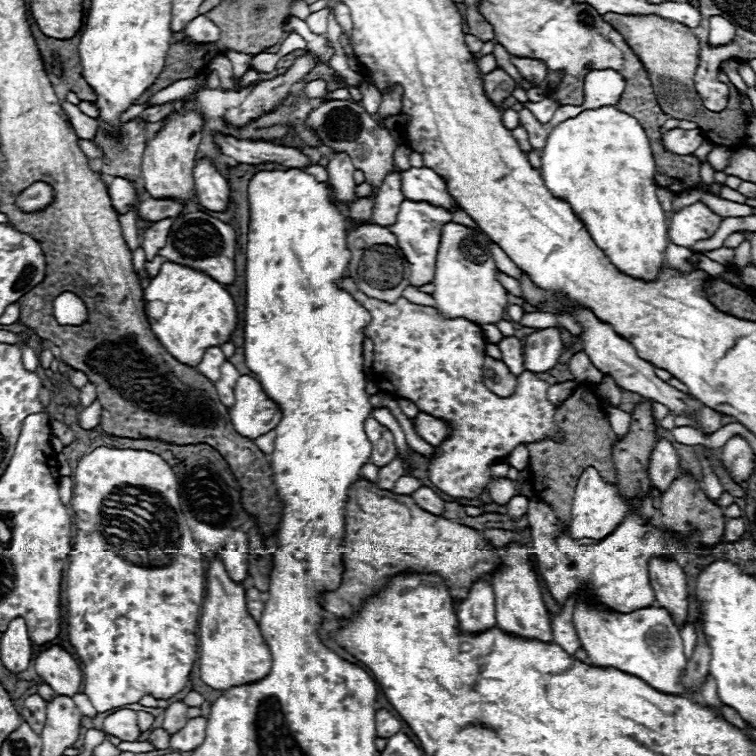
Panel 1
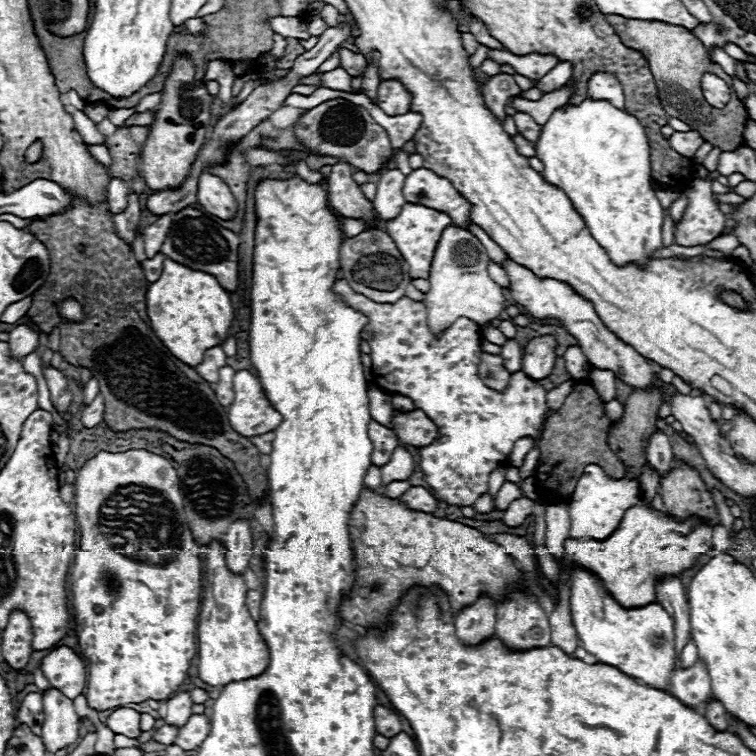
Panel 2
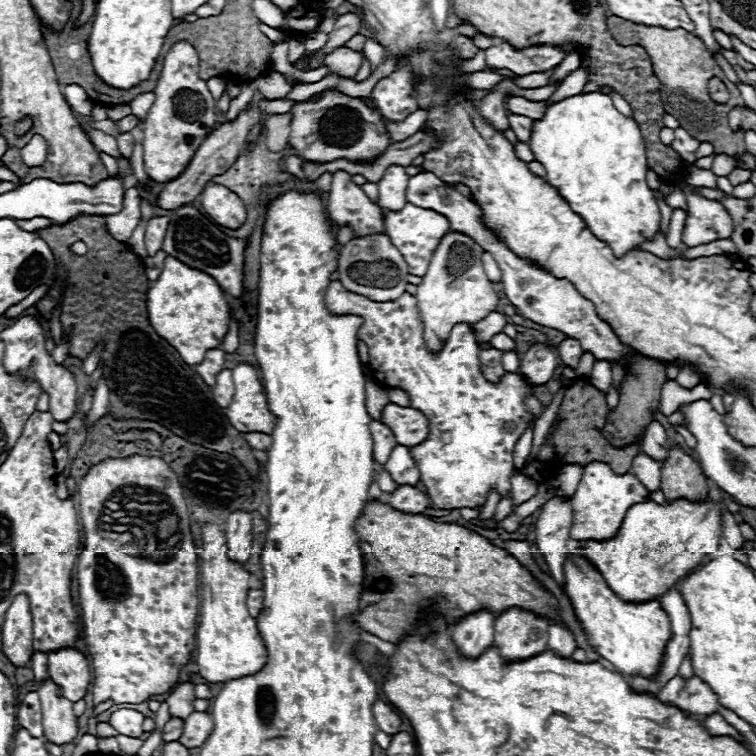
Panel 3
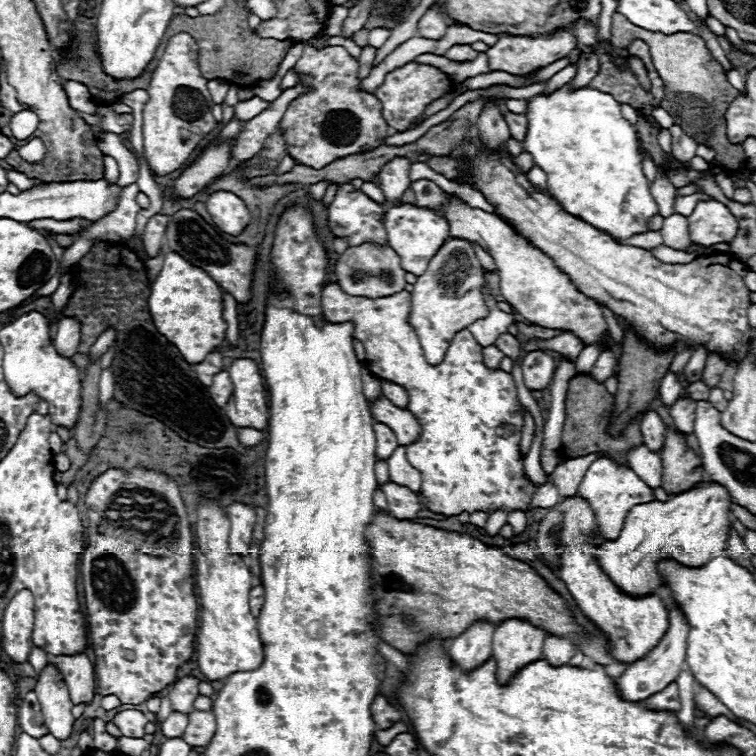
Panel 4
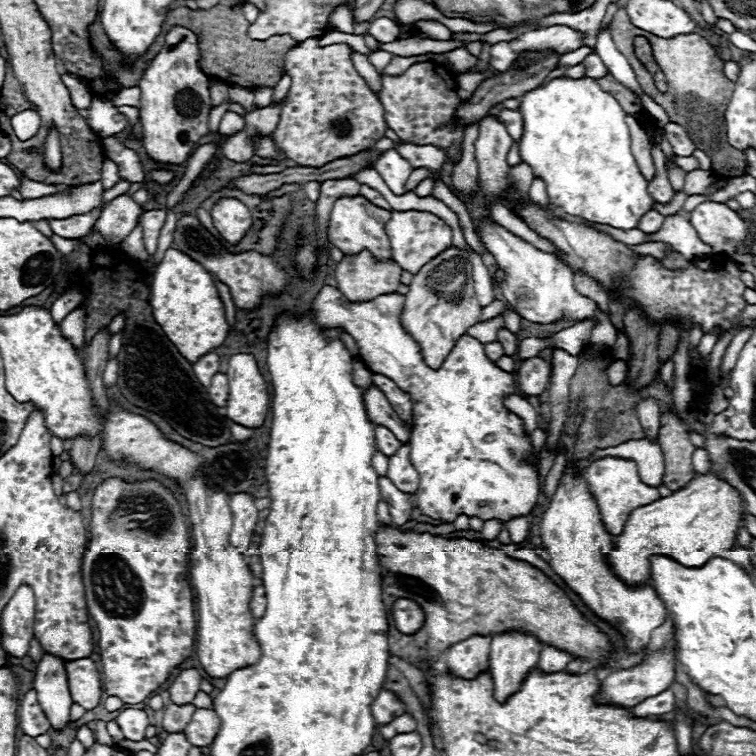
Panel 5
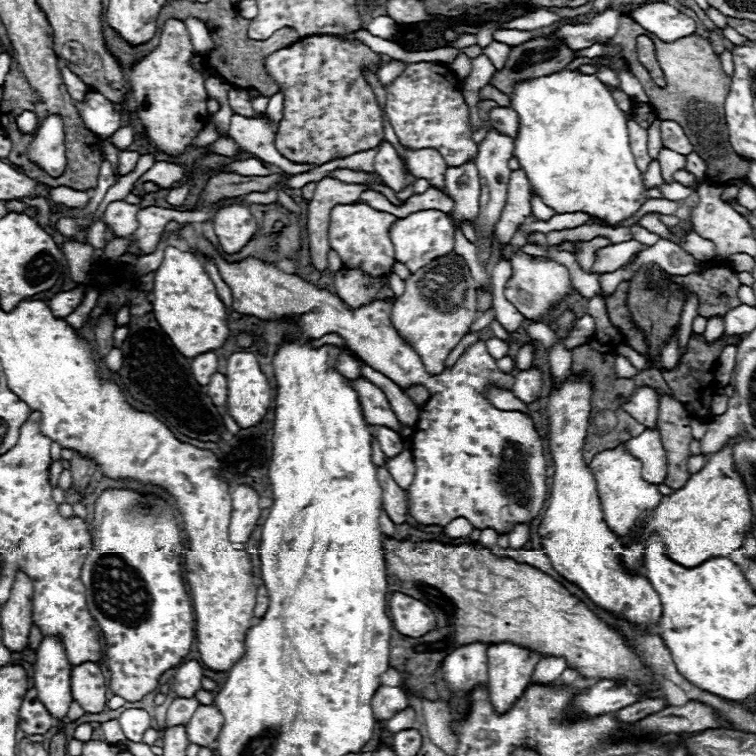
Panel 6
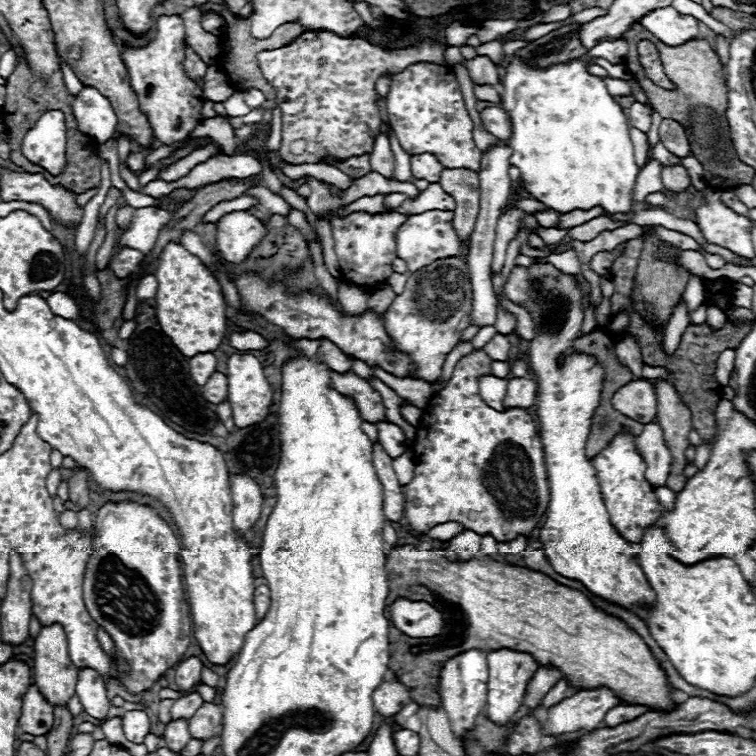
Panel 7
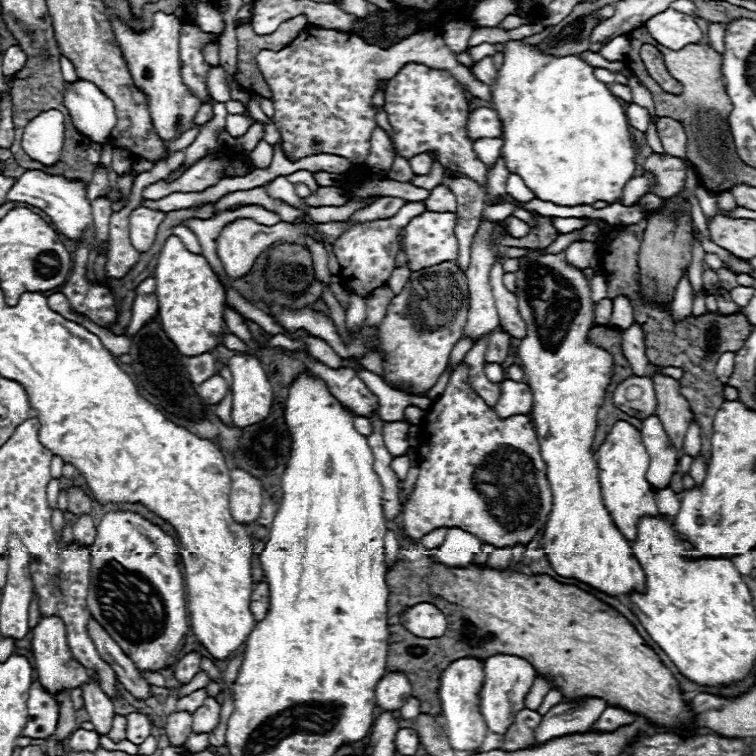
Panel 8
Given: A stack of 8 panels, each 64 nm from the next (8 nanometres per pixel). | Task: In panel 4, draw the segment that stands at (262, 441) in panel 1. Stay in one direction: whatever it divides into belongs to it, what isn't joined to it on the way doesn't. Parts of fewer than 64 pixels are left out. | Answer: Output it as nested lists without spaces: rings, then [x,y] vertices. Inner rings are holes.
[[[236,428],[236,434],[238,434],[240,444],[244,444],[244,446],[254,446],[264,438],[264,434],[254,428]]]

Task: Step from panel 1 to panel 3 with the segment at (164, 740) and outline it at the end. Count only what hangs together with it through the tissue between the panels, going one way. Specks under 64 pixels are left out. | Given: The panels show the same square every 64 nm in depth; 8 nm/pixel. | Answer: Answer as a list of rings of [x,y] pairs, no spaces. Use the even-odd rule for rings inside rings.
[[[170,718],[170,720],[166,722],[166,726],[162,728],[162,738],[164,738],[166,742],[178,740],[180,734],[182,734],[182,728],[184,728],[184,720],[182,720],[182,718]]]

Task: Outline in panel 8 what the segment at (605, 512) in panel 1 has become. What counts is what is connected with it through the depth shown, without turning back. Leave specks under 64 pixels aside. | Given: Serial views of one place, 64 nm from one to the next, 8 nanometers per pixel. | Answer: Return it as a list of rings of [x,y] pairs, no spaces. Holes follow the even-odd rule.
[[[622,420],[616,422],[610,434],[606,436],[604,444],[598,448],[596,458],[598,458],[598,476],[600,476],[604,506],[610,512],[616,528],[624,534],[624,538],[634,540],[636,536],[634,520],[638,520],[642,512],[646,512],[648,516],[658,516],[652,486],[646,482],[646,476],[644,476],[648,468],[648,454],[640,440],[640,432],[628,422],[622,422]]]

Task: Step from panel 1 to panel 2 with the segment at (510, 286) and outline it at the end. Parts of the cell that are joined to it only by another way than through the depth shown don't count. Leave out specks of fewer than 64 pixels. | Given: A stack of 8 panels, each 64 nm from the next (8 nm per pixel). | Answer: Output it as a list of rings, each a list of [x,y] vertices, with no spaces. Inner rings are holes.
[[[488,260],[488,274],[490,278],[498,284],[498,286],[508,286],[508,278],[506,278],[506,272],[492,260]]]

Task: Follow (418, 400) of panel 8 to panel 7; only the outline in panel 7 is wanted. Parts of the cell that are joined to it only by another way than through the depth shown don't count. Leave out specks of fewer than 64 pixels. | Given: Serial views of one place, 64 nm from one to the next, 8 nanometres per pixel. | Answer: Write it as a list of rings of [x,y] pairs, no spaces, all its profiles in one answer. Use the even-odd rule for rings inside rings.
[[[370,378],[368,382],[370,382],[370,386],[382,396],[382,402],[384,402],[384,408],[386,408],[386,420],[390,420],[392,424],[398,424],[398,426],[406,432],[406,438],[408,438],[408,440],[414,440],[414,438],[416,438],[416,428],[410,426],[410,424],[402,418],[402,414],[400,414],[400,406],[402,406],[404,402],[408,402],[408,400],[402,398],[402,396],[398,396],[392,388],[388,388],[388,386],[386,386],[382,380],[378,380],[378,378]]]

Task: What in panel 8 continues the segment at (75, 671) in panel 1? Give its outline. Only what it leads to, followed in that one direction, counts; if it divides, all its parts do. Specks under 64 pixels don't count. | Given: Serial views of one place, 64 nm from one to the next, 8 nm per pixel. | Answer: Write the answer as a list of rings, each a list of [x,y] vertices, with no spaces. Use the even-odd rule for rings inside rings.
[[[90,678],[88,684],[80,686],[84,690],[84,706],[90,714],[90,722],[100,736],[108,736],[114,720],[114,704],[112,700],[100,690],[100,686]]]

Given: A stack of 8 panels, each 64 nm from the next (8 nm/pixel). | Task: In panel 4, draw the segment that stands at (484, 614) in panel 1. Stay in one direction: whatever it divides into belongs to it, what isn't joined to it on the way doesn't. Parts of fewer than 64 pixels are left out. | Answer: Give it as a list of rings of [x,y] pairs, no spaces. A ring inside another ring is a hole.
[[[478,622],[470,626],[462,636],[454,638],[448,646],[448,656],[464,672],[482,666],[492,654],[492,634],[494,626],[488,622]]]

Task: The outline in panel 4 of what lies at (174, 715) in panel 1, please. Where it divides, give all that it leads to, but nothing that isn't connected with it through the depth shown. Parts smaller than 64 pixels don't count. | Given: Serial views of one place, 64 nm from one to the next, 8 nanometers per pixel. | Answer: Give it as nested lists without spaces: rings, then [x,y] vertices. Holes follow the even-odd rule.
[[[184,676],[178,682],[174,682],[168,692],[172,708],[178,712],[190,712],[194,698],[198,696],[198,684],[200,682],[194,676]]]

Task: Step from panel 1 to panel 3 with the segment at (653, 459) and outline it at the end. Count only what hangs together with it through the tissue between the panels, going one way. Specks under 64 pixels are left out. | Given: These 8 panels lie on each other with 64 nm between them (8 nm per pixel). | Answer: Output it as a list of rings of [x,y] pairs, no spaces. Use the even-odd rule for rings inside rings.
[[[652,420],[642,436],[642,452],[646,452],[648,456],[654,456],[654,460],[664,462],[666,452],[668,452],[668,436],[664,426],[658,420]]]

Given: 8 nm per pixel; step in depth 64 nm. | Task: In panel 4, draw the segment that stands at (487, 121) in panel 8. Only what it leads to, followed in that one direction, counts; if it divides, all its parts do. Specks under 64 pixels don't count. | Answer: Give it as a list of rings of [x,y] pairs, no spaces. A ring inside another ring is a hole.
[[[504,112],[504,120],[510,128],[512,138],[516,138],[518,142],[522,142],[526,138],[526,128],[528,128],[528,120],[524,114],[514,114],[514,112]]]

